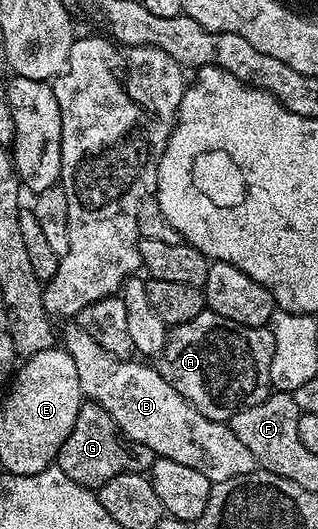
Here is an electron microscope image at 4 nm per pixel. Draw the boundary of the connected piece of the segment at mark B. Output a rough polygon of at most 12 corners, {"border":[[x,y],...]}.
{"border":[[65,326],[83,397],[129,442],[212,483],[257,469],[144,360]]}

